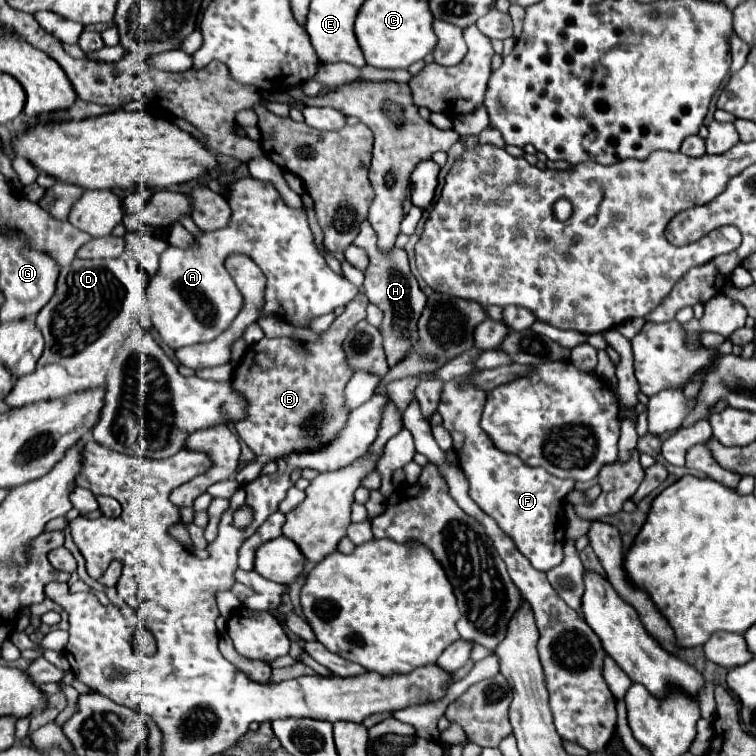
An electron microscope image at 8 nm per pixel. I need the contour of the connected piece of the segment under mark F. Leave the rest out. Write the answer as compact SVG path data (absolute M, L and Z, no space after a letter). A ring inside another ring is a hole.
M462 377L444 383L438 405L442 425L454 439L458 465L470 483L468 495L472 501L498 523L498 527L516 543L518 551L532 563L532 567L546 573L558 567L564 559L562 549L566 541L566 519L562 499L574 489L574 481L554 477L542 467L528 467L516 455L498 451L480 427L484 401L486 393L480 389L476 391L474 385L462 385Z

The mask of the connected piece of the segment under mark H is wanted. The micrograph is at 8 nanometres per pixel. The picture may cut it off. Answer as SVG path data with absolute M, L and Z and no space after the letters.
M368 219L360 223L360 233L358 233L353 244L364 249L368 253L368 269L364 271L366 281L364 281L364 291L366 297L370 299L370 303L378 305L384 313L382 325L380 325L380 333L384 339L384 351L388 357L388 365L394 367L396 363L404 361L408 357L408 353L414 349L414 345L418 343L418 329L416 323L424 311L426 305L426 295L420 291L416 277L410 273L408 267L408 257L406 257L405 249L394 247L392 251L384 253L377 246L378 237L370 227Z

